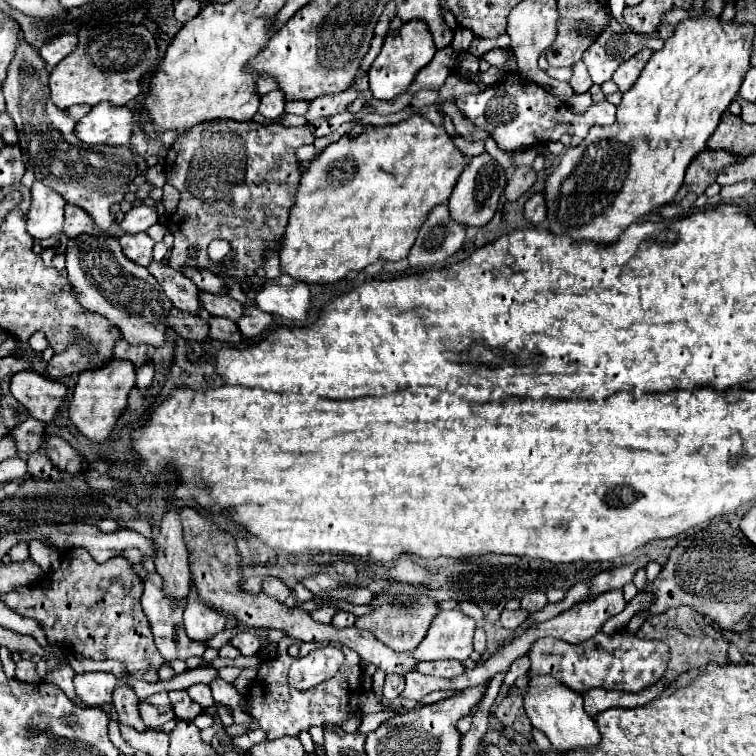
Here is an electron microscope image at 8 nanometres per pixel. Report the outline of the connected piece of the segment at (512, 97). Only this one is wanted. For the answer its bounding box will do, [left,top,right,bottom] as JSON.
[455,74,615,152]

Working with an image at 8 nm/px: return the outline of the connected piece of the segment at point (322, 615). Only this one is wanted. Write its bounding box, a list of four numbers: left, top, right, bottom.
[311,606,337,622]

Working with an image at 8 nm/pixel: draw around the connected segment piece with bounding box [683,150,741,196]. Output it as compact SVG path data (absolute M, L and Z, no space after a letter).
M703 150L699 156L693 158L693 162L687 168L683 192L695 192L697 196L701 196L707 190L707 186L715 182L719 170L739 160L741 156L727 150Z

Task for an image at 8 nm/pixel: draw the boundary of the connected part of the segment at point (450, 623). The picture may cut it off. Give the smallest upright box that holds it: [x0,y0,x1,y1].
[415,610,475,660]

